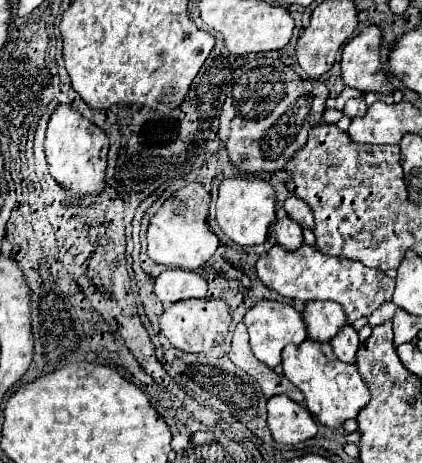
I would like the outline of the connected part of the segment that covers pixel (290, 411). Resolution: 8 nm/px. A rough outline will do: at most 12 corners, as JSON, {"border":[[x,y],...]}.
{"border":[[288,396],[268,400],[268,426],[282,444],[316,436],[318,422]]}

